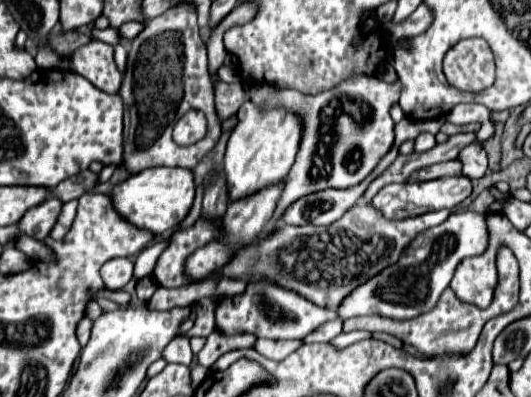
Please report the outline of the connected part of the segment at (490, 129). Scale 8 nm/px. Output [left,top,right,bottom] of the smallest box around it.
[448,103,494,141]

